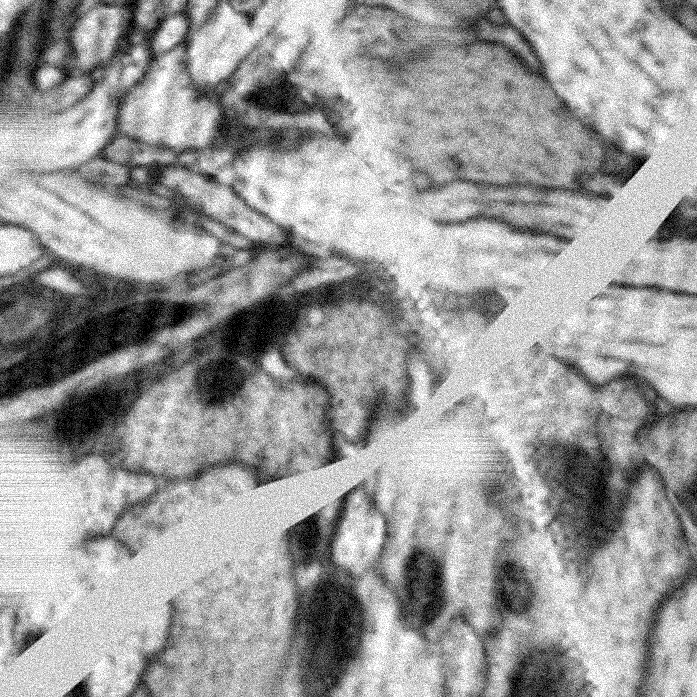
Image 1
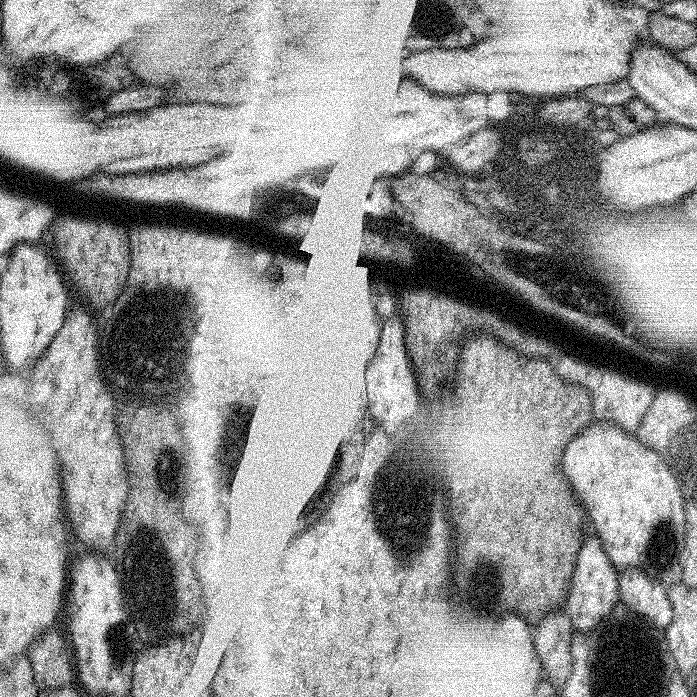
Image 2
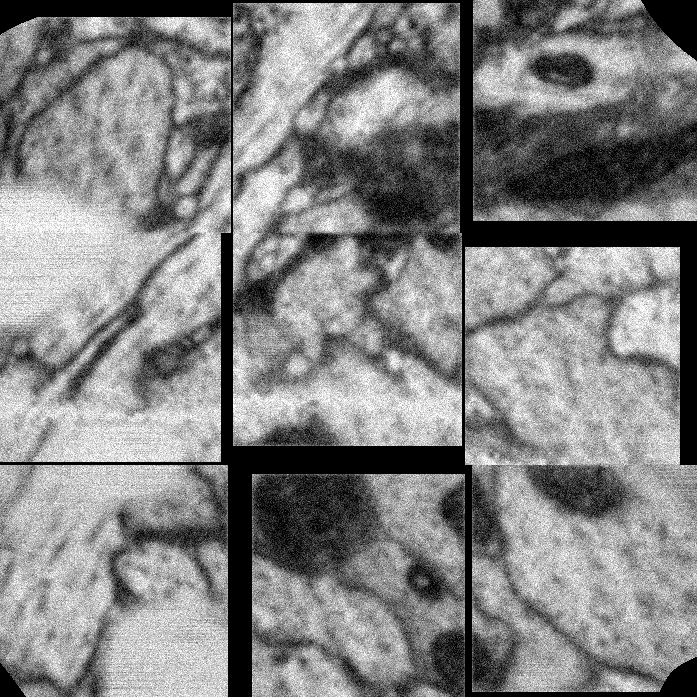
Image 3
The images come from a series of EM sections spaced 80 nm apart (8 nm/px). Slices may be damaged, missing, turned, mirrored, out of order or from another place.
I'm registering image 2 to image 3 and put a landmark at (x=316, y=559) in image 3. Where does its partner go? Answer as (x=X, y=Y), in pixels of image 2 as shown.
(x=122, y=366)

